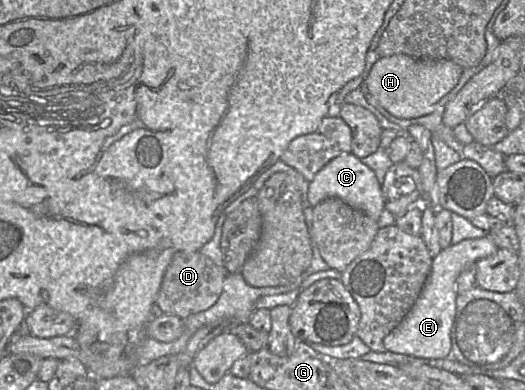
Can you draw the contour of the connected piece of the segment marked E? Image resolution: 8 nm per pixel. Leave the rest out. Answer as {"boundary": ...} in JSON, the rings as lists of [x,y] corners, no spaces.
{"boundary":[[[488,235],[477,239],[465,239],[442,249],[432,259],[430,273],[423,288],[408,313],[383,340],[388,352],[418,359],[442,359],[451,357],[451,328],[456,313],[455,282],[462,270],[496,252],[497,246]]]}

